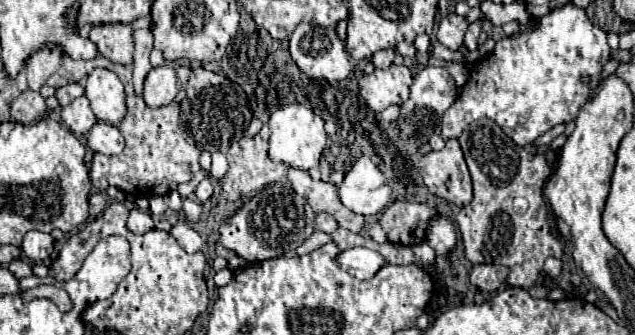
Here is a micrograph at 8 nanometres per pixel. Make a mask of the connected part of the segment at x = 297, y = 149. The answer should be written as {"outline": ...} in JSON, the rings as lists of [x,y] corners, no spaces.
{"outline":[[[288,104],[270,114],[268,126],[270,126],[270,148],[268,148],[270,160],[284,162],[290,168],[298,170],[310,170],[318,166],[318,160],[328,138],[324,132],[324,120],[320,116],[316,116],[310,108],[302,104]]]}

